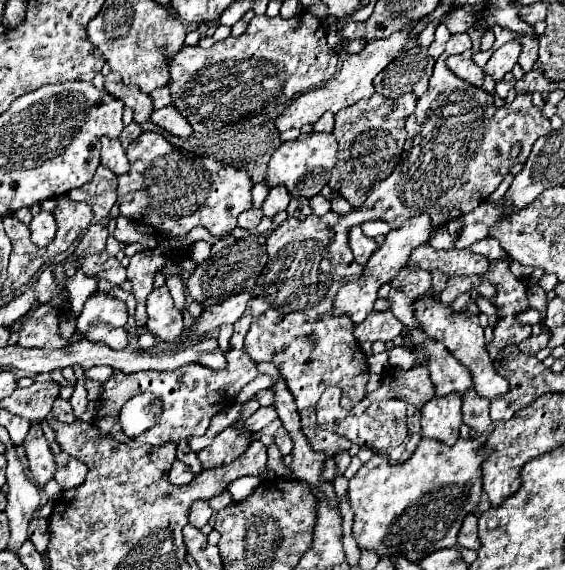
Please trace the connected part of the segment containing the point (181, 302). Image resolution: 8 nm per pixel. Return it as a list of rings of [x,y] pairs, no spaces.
[[[171,276],[171,278],[167,278],[165,286],[169,288],[169,292],[171,292],[173,300],[175,300],[175,308],[177,308],[179,312],[183,312],[183,310],[185,310],[185,294],[183,294],[181,276]]]

